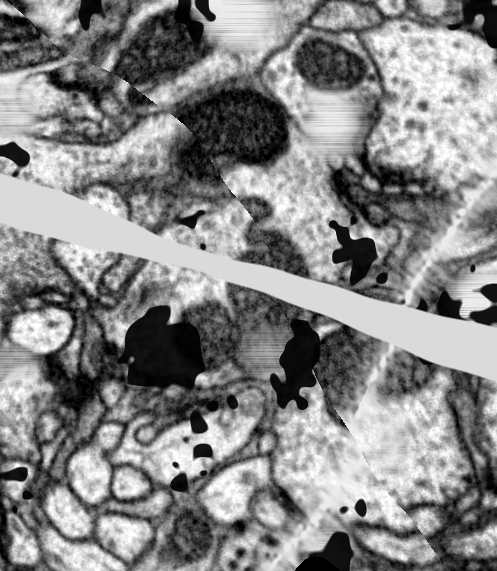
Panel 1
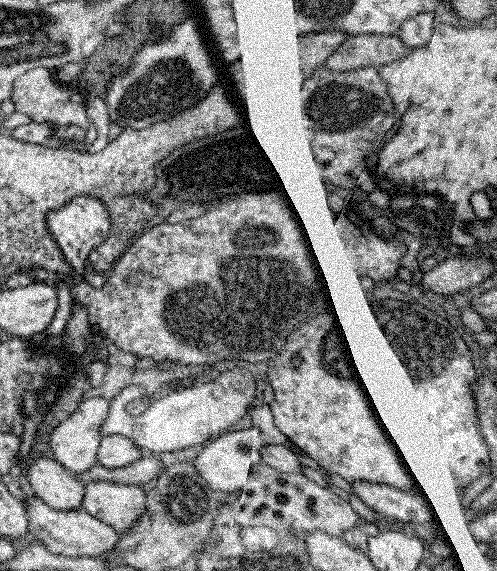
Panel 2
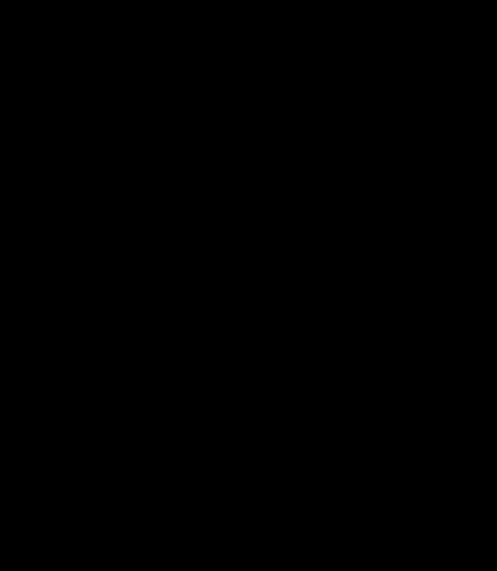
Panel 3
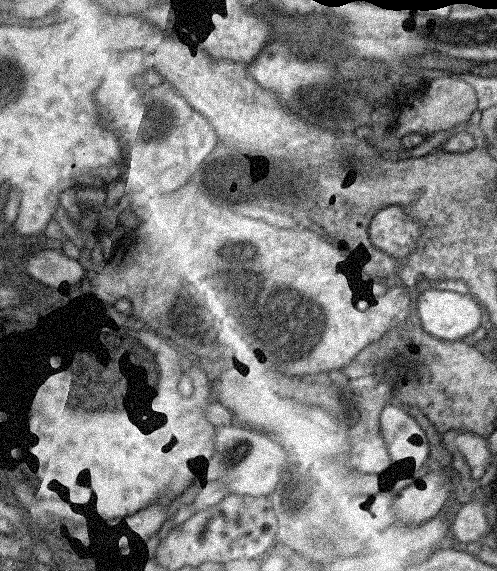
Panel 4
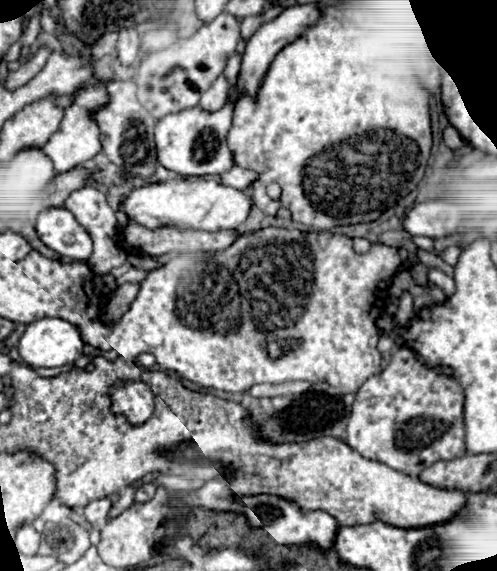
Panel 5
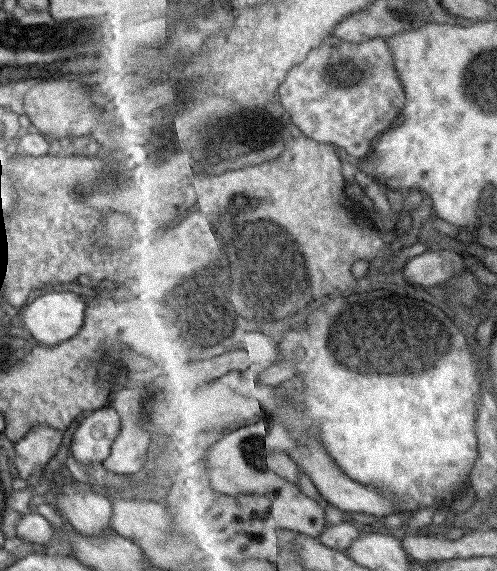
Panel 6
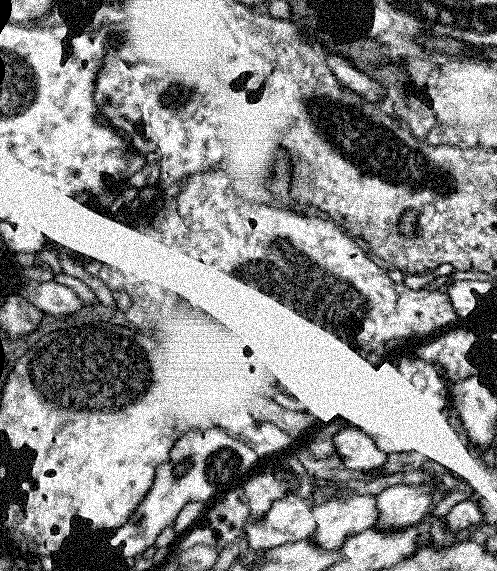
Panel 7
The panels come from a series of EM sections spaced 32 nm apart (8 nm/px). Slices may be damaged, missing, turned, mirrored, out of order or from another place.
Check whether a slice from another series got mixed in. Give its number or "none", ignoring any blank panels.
none

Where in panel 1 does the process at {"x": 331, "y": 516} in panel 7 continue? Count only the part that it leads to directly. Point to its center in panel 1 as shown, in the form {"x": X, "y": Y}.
{"x": 123, "y": 537}

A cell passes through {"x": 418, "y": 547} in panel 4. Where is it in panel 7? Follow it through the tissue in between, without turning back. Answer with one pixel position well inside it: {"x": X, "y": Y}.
{"x": 367, "y": 553}

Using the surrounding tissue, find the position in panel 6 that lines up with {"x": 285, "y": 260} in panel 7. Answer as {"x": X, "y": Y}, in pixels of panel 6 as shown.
{"x": 235, "y": 218}

